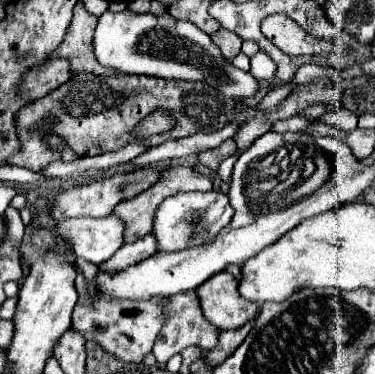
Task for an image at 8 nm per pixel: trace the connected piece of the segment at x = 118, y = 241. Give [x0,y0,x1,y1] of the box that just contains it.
[55,215,123,265]

